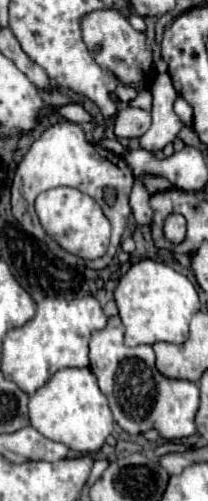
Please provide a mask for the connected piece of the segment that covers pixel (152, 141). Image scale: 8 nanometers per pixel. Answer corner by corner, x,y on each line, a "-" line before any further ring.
167,73
157,75
157,79
151,85
151,93
153,93
153,109
151,109
153,123
149,131
139,139
139,145
141,149
151,151
155,155
177,137
177,133
185,127
185,123
173,111
177,91
173,89
171,77

